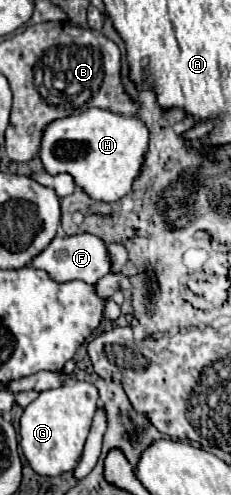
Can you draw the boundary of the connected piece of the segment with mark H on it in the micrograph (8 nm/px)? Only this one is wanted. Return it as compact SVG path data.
M87 109L79 115L55 119L45 127L39 159L47 173L69 173L75 185L91 199L113 203L131 191L131 185L143 167L147 141L147 127L137 117L115 115L105 109Z

